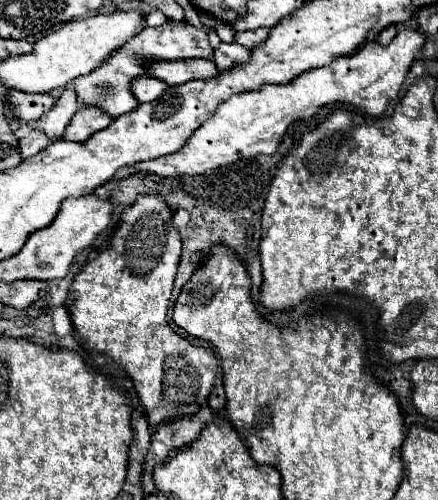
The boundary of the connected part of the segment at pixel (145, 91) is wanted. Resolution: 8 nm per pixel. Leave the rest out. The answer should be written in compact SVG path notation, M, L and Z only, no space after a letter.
M142 77L132 83L132 91L140 103L160 99L166 93L166 89L168 89L168 85L162 83L160 79L154 79L154 77Z

